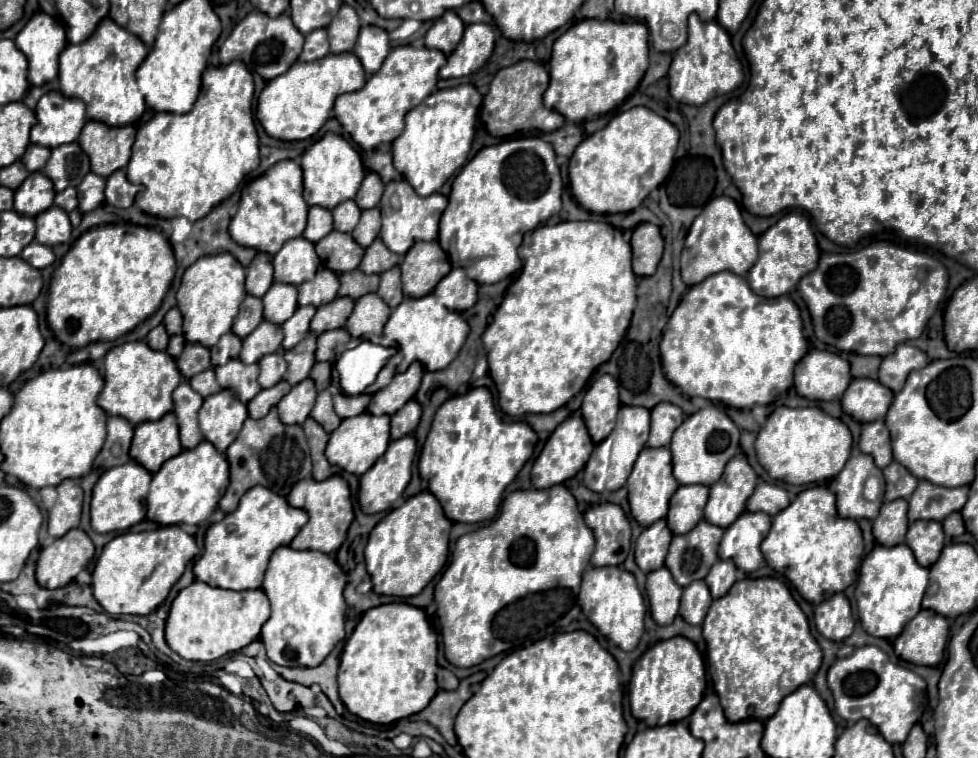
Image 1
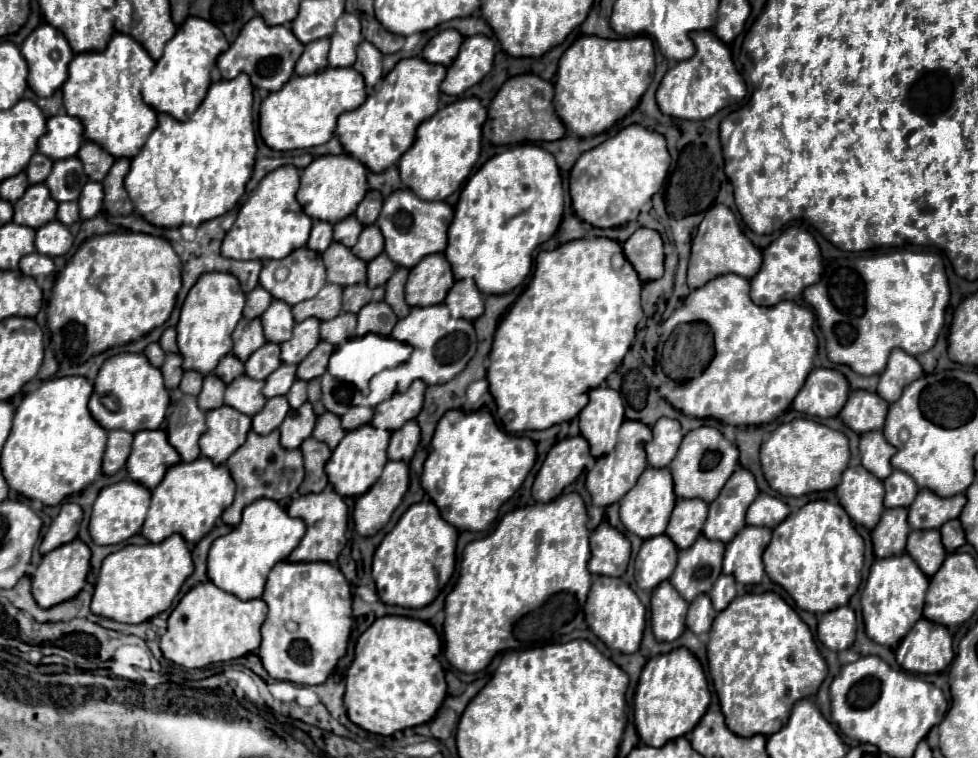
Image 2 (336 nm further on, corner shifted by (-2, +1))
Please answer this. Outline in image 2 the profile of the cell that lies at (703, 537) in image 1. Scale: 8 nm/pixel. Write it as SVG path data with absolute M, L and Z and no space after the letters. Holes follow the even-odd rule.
M705 535L679 551L679 561L669 577L679 595L691 603L699 593L709 593L715 579L721 575L721 559L725 553L725 543L711 541Z

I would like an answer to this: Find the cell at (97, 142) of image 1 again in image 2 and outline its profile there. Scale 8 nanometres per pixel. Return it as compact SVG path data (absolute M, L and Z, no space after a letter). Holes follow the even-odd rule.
M87 141L79 149L77 157L83 161L85 173L91 181L103 181L103 177L107 175L107 171L115 163L115 157L111 153L107 153L103 147L99 147L97 143L93 143L93 141Z

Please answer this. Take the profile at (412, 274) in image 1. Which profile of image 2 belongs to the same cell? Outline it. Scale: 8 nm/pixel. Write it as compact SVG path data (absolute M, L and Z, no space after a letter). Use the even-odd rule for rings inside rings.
M441 253L427 255L409 271L409 279L405 285L405 301L411 307L427 307L433 303L441 303L445 299L445 291L449 291L453 283L455 277L445 257Z

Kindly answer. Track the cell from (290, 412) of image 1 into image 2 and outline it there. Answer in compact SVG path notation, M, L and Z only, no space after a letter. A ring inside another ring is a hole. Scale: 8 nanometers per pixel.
M303 403L299 409L291 409L281 423L281 445L283 447L299 447L315 427L315 413L311 403Z

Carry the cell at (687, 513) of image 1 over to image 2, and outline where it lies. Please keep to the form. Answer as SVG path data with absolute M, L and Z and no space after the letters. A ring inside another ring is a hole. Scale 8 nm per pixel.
M677 499L677 507L673 509L667 535L677 543L677 547L689 547L697 535L701 535L701 527L705 523L707 503L701 499Z

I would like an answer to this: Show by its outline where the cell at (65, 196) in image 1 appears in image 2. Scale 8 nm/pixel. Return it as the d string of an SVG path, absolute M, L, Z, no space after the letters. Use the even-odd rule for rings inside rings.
M67 201L67 203L59 203L59 209L57 209L57 219L65 225L71 225L79 219L79 205L77 201Z

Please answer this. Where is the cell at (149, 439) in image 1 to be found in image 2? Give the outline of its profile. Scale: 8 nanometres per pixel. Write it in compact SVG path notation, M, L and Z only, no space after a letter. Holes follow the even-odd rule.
M163 429L139 431L133 441L133 451L127 459L129 477L149 489L161 483L165 471L177 463L181 457L167 441Z

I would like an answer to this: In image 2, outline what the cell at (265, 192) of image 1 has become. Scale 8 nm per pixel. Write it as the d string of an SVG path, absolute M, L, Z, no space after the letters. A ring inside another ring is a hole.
M293 165L279 167L265 175L247 203L239 209L233 227L227 231L221 253L231 259L283 259L297 247L305 247L311 231L311 219L297 203L299 169Z

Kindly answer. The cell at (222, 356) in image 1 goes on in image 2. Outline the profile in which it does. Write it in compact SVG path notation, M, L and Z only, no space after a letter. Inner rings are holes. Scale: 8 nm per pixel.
M227 353L215 367L215 375L225 379L225 383L231 383L237 375L243 375L243 363L233 353Z

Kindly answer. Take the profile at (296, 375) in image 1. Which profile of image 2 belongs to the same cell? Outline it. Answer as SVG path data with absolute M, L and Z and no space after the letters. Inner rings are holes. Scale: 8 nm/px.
M297 379L297 381L291 385L291 389L289 389L289 393L287 393L287 399L289 399L289 405L291 405L291 407L301 407L301 403L307 401L307 381Z

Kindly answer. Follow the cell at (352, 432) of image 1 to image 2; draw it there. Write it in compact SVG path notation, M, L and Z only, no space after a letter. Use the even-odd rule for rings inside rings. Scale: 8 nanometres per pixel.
M361 425L353 431L347 431L341 443L335 447L329 463L325 465L325 473L329 483L341 497L357 497L363 495L381 475L381 467L387 463L387 445L389 445L389 431L381 431L373 425Z

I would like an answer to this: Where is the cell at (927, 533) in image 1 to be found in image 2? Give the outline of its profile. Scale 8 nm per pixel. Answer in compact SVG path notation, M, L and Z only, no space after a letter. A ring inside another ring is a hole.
M937 529L911 531L907 541L907 553L921 567L921 571L925 571L927 577L937 573L947 555L941 543L941 533Z

